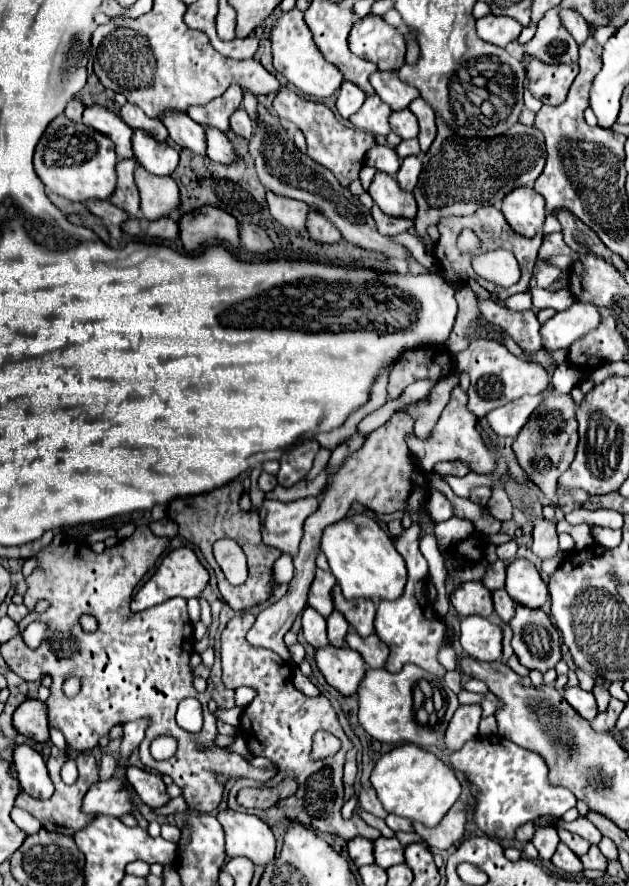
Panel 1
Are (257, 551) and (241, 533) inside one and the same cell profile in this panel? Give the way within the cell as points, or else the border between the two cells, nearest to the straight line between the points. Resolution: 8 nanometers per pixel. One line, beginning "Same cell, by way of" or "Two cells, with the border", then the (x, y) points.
Same cell, by way of (247, 544)

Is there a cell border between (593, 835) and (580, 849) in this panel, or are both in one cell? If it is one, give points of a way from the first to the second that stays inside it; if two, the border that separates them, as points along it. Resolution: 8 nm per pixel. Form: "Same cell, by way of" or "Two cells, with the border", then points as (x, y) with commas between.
Two cells, with the border (559, 828), (568, 830), (569, 832), (582, 836), (583, 838), (585, 838), (585, 840), (588, 840), (592, 845)

